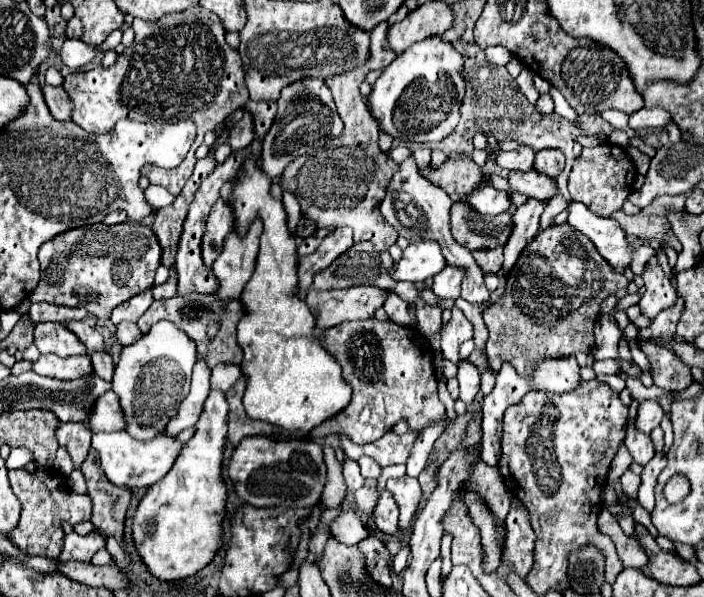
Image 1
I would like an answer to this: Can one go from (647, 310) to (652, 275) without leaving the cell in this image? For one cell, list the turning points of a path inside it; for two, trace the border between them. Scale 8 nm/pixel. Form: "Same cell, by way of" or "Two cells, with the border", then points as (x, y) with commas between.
Same cell, by way of (658, 296)

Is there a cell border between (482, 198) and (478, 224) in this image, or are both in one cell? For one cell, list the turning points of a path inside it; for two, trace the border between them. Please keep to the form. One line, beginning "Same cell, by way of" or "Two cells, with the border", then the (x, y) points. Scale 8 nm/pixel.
Two cells, with the border (466, 197), (468, 204), (471, 204), (472, 208), (475, 208), (477, 211), (479, 211), (479, 213), (482, 213), (483, 215), (497, 216), (513, 209)

